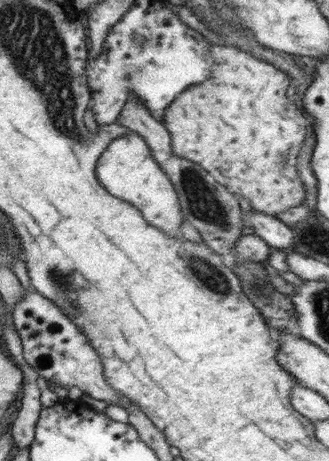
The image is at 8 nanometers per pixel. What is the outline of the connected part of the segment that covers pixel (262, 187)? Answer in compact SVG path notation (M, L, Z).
M210 46L207 62L211 62L211 80L215 86L189 86L167 108L163 122L171 132L173 154L201 164L219 184L229 186L231 193L241 194L253 209L276 216L283 211L301 208L306 192L297 176L297 154L307 136L307 118L287 100L289 78L275 66L253 58L232 46Z

